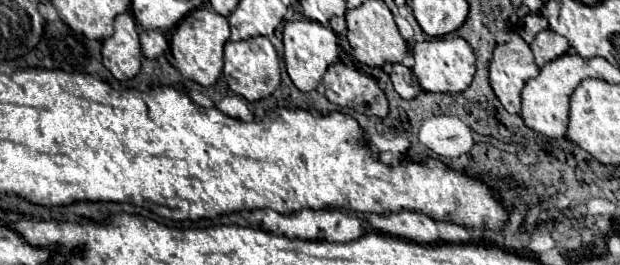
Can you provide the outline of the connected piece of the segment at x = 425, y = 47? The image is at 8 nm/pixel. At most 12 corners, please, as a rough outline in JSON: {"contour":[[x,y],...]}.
{"contour":[[464,38],[416,44],[414,68],[426,92],[462,92],[474,78]]}

